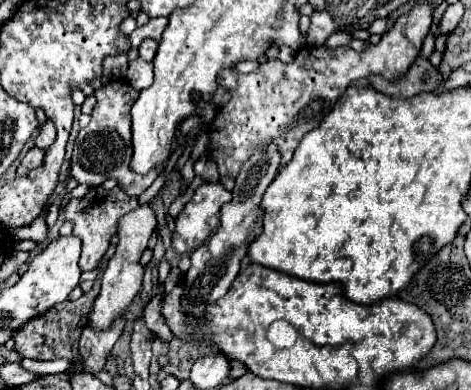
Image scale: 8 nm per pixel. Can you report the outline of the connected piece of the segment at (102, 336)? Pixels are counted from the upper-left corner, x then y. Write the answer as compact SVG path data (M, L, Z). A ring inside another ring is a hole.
M117 318L109 330L93 330L89 324L85 324L81 340L79 340L79 354L83 356L81 368L85 372L103 370L105 360L113 348L113 344L119 340L125 326L125 318Z

